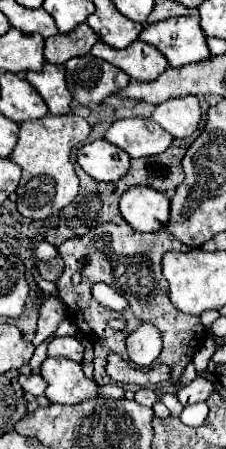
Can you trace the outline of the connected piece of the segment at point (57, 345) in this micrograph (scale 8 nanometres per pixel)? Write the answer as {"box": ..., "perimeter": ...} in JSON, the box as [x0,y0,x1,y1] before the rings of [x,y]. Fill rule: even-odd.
{"box":[48,338,84,362],"perimeter":[[[54,338],[48,346],[48,356],[66,356],[74,362],[80,362],[84,354],[84,346],[78,338]]]}

